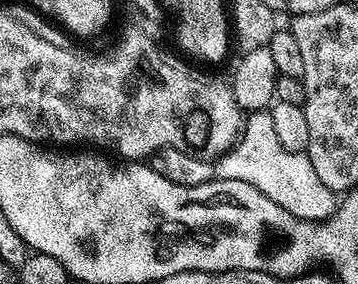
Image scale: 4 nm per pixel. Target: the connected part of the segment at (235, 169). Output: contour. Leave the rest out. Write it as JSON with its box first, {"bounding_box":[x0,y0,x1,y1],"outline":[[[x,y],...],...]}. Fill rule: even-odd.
{"bounding_box":[216,112,336,221],"outline":[[[254,112],[245,119],[242,137],[227,154],[217,159],[216,174],[224,180],[244,180],[244,184],[252,184],[252,188],[264,192],[268,200],[276,200],[285,211],[292,212],[294,218],[325,221],[336,209],[334,191],[324,188],[306,153],[288,152],[288,148],[276,140],[276,128],[272,128],[269,112]]]}

